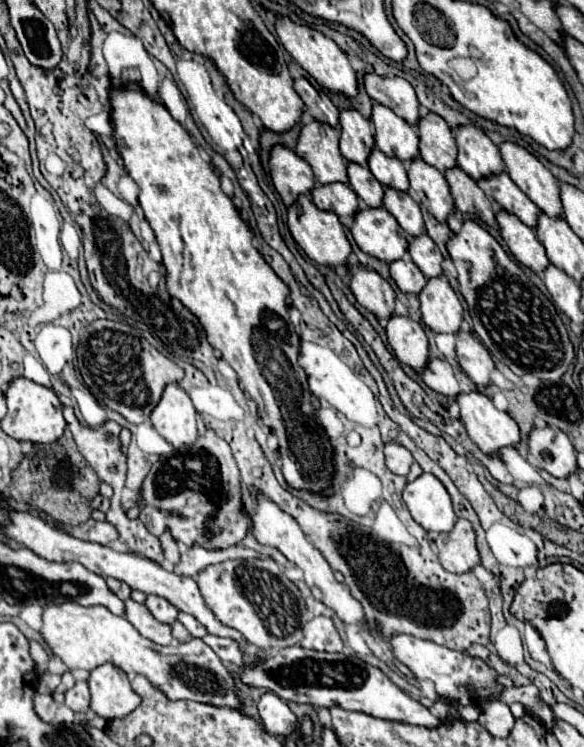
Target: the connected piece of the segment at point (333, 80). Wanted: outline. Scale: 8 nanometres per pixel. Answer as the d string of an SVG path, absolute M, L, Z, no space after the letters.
M277 17L275 19L275 29L277 35L283 43L283 47L291 53L291 57L325 89L335 91L335 93L345 93L347 97L357 95L357 81L355 81L355 71L351 69L347 55L337 47L337 43L317 29L311 29L307 25L297 25L289 17Z

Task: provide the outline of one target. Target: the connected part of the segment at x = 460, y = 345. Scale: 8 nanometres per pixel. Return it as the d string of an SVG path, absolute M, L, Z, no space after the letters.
M459 331L455 335L457 341L457 361L461 369L477 383L489 385L489 371L495 367L489 351L471 331Z

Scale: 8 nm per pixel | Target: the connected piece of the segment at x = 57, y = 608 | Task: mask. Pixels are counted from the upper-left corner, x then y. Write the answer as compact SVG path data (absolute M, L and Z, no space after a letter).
M79 603L45 605L41 635L51 651L69 667L93 671L103 663L113 663L125 673L141 673L155 687L159 687L169 699L193 699L199 703L231 705L241 709L235 697L235 681L217 657L217 653L205 645L201 639L191 639L187 643L175 643L169 647L157 645L143 637L127 619L113 615L103 605L85 607Z

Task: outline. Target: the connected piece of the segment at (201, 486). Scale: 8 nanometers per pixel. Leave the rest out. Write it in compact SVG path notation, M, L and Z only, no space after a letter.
M211 427L205 429L205 433L189 447L179 449L171 457L161 457L149 471L149 475L143 481L143 493L141 493L141 505L143 511L139 519L145 523L145 527L153 535L161 535L165 529L171 529L171 535L185 543L187 547L191 545L201 545L207 549L227 549L231 545L239 545L249 529L247 517L241 507L241 475L239 467L233 459L231 447L225 439L221 439Z

